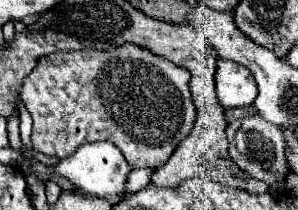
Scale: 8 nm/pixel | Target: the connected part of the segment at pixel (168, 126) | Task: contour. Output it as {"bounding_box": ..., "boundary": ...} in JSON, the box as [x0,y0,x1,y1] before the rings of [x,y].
{"bounding_box":[20,43,196,169],"boundary":[[[132,43],[114,51],[88,49],[44,55],[24,79],[20,97],[34,121],[34,149],[54,159],[72,155],[84,143],[110,141],[120,147],[134,169],[158,169],[196,121],[186,69]]]}

